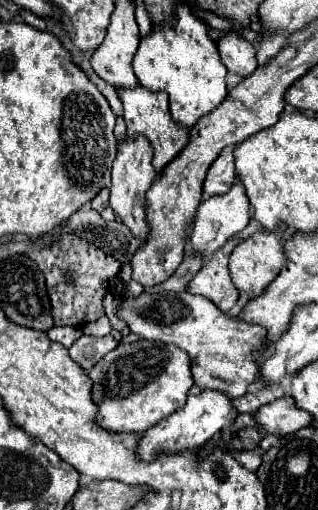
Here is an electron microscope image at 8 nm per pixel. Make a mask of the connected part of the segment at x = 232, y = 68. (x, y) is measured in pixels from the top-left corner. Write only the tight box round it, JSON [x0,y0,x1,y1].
[218,32,258,76]

